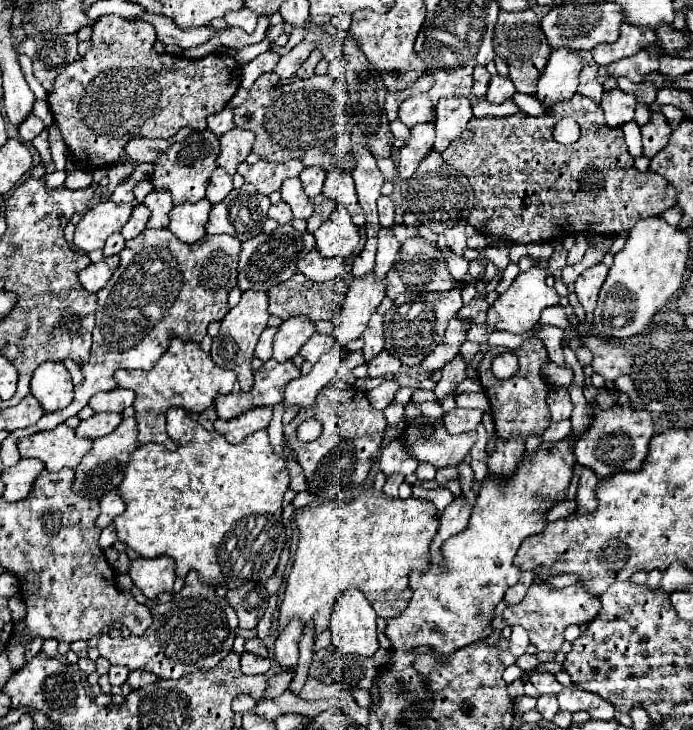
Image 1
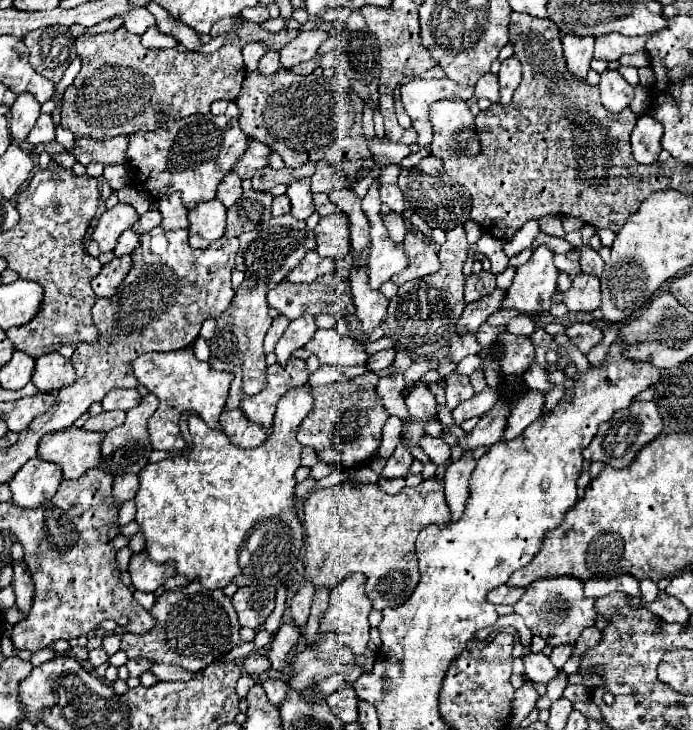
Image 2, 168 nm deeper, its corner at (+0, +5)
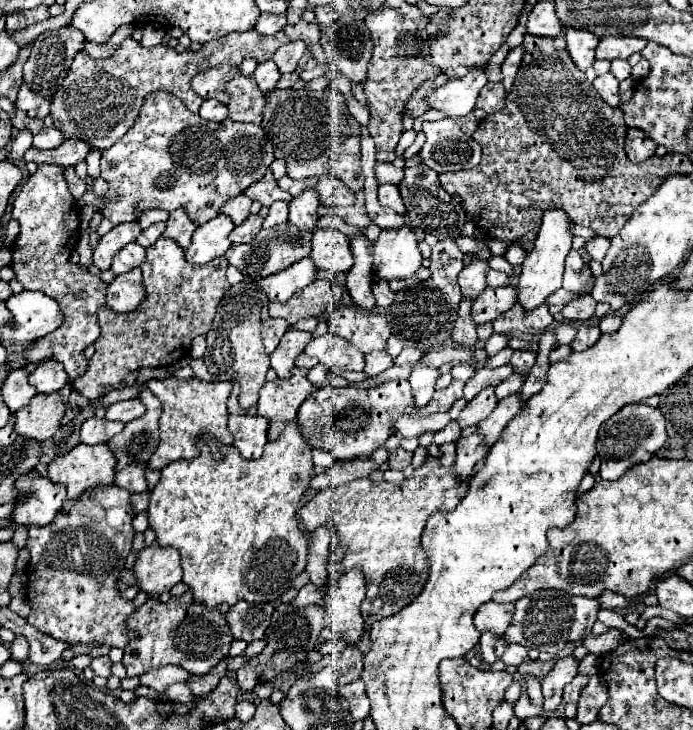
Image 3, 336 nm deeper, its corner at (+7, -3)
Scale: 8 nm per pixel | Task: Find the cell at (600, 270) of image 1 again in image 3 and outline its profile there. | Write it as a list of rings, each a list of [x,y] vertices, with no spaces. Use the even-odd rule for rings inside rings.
[[[587,294],[587,296],[575,298],[575,300],[571,300],[569,304],[565,304],[565,308],[563,308],[561,314],[563,314],[567,320],[579,320],[579,322],[585,322],[585,320],[593,318],[595,306],[597,306],[597,302],[593,300],[591,294]]]

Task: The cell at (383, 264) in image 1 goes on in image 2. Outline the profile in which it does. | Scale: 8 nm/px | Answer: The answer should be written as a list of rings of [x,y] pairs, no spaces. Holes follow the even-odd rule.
[[[382,204],[382,220],[384,220],[384,226],[388,230],[388,236],[394,244],[400,244],[404,240],[404,234],[406,234],[406,226],[404,226],[404,220],[400,214],[392,212],[386,204]]]

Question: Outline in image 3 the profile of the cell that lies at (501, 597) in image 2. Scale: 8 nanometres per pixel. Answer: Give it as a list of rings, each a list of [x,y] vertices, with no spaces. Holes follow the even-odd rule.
[[[485,602],[475,614],[475,626],[481,632],[493,632],[497,636],[505,636],[505,630],[511,622],[515,606],[513,604],[497,604]]]

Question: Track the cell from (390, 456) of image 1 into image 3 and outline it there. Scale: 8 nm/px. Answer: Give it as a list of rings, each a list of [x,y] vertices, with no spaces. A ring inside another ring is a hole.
[[[425,364],[413,366],[413,372],[409,376],[409,384],[413,390],[413,398],[417,402],[417,408],[425,406],[431,400],[431,396],[435,392],[437,378],[439,378],[439,368],[425,366]]]

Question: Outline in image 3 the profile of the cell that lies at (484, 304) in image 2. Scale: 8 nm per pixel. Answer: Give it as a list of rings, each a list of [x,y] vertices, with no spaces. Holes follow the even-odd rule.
[[[513,286],[485,288],[481,296],[477,296],[477,300],[473,302],[471,316],[475,324],[493,322],[497,316],[507,312],[515,302],[517,302],[517,290]]]

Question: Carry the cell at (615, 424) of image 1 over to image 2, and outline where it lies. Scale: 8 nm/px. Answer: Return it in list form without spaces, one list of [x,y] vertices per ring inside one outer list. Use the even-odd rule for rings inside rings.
[[[632,402],[626,410],[616,412],[608,422],[604,422],[598,428],[598,434],[594,436],[594,440],[590,442],[588,448],[584,448],[584,460],[588,462],[604,462],[610,464],[616,470],[622,470],[626,466],[630,466],[636,458],[636,454],[640,452],[642,446],[646,446],[648,442],[652,442],[658,434],[662,432],[662,418],[660,412],[656,408],[654,402]]]

